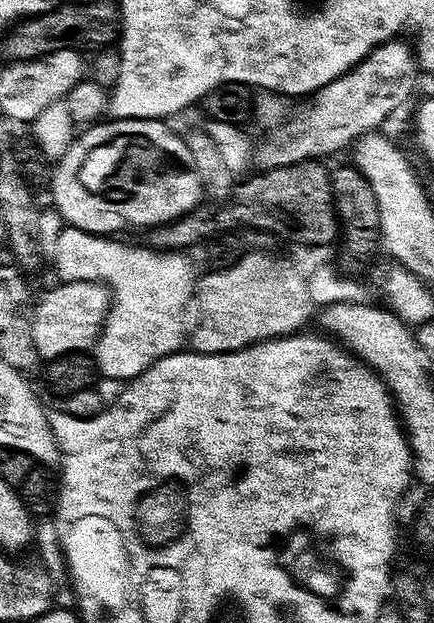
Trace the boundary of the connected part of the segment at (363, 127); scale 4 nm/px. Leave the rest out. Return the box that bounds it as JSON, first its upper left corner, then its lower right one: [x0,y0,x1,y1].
[254,41,418,169]

